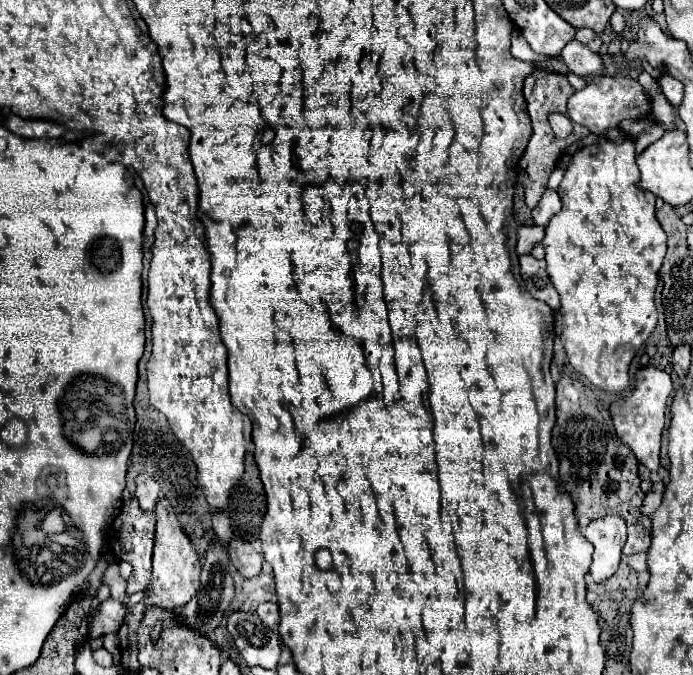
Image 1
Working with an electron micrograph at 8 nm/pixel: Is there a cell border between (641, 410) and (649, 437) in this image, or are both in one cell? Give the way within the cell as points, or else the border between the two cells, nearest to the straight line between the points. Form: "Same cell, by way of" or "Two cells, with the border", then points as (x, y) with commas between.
Same cell, by way of (649, 420)

